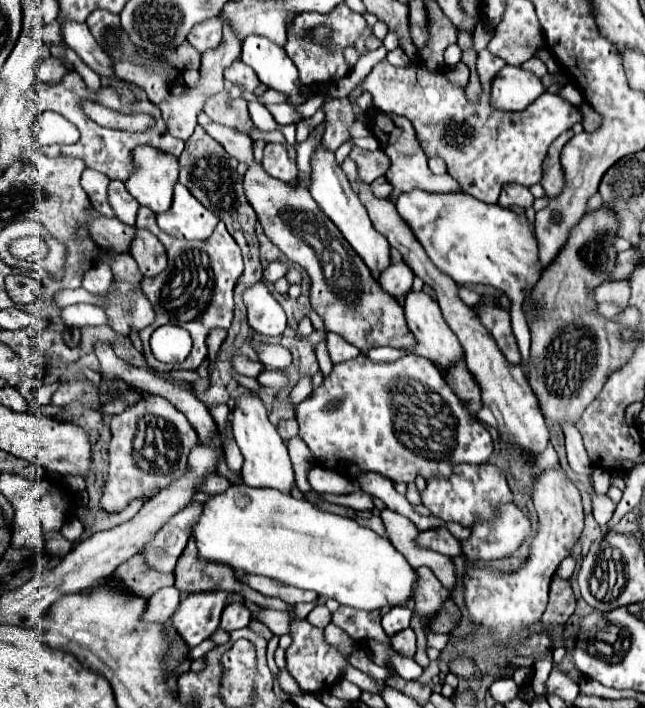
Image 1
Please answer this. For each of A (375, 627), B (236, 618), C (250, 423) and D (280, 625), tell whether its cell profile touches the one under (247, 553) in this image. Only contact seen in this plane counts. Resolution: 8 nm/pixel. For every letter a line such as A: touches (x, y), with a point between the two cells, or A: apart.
A: touches (360, 608)
B: apart
C: touches (265, 487)
D: apart

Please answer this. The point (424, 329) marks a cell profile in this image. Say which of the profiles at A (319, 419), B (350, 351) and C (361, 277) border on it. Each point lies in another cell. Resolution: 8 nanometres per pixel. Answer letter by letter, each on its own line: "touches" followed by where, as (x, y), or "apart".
A: touches (429, 360)
B: apart
C: touches (408, 327)

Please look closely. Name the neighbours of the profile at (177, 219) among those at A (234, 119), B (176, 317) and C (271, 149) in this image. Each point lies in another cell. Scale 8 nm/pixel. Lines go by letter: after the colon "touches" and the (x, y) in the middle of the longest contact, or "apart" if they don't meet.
A: apart
B: touches (179, 237)
C: apart

